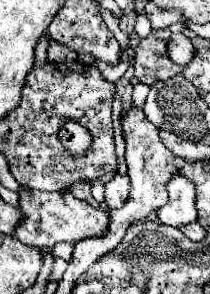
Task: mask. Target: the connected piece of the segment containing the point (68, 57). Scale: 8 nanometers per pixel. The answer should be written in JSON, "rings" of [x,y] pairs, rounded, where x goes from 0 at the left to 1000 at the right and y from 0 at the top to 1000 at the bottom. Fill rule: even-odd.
{"rings":[[[243,139],[233,167],[224,167],[224,201],[262,207],[262,214],[348,214],[367,201],[367,180],[319,160],[290,160],[271,139]]]}

